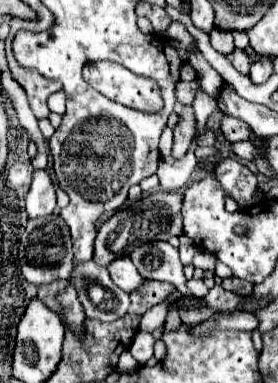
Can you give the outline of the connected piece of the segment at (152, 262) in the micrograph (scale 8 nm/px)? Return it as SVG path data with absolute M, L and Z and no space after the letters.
M154 241L140 245L130 253L132 263L138 267L142 277L156 279L156 281L168 281L176 289L184 289L186 277L184 267L178 257L178 249L172 247L166 241Z

